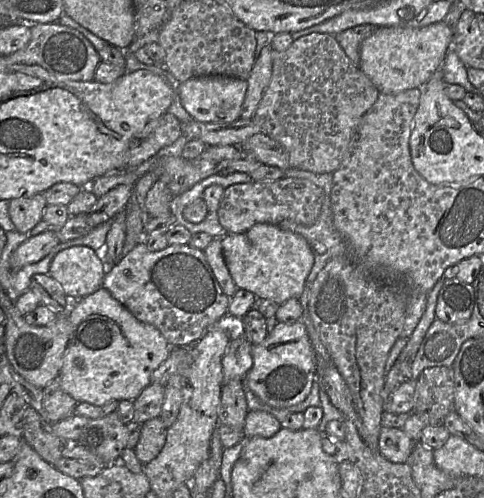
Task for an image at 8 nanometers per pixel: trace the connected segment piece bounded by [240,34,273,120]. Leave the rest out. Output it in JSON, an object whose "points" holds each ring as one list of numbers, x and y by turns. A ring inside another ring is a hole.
{"points":[[268,34,269,43,262,49,260,56,256,59,254,68,248,77,248,90,240,119,250,120,262,100,262,97,267,89,272,76,272,47,271,37]]}

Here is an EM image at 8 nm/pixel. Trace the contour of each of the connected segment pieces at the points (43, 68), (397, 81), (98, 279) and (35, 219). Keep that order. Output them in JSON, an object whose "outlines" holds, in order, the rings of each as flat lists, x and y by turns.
{"outlines":[[[58,23,31,27,29,44,6,56,6,64,12,72,25,73,44,82,93,81,100,62,98,51,82,33]],[[444,21,421,28,378,27,361,44,360,69,381,93,391,94,424,87,422,85,441,66,452,39,453,30]],[[74,246,54,257,48,275,59,284,66,296,81,299,102,287,106,264,93,249]],[[44,194,9,200,8,213,15,228,20,233,28,233,40,221,47,206]]]}

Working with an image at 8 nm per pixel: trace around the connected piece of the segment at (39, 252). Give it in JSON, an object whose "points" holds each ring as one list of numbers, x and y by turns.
{"points":[[53,229,28,238,13,252,10,259,11,269,18,271,26,265,39,262,59,243]]}

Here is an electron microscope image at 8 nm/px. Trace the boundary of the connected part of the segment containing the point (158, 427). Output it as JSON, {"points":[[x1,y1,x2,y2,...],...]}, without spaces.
{"points":[[160,417,142,424,139,440,134,448,137,459,146,465,161,452,167,435,167,428]]}

